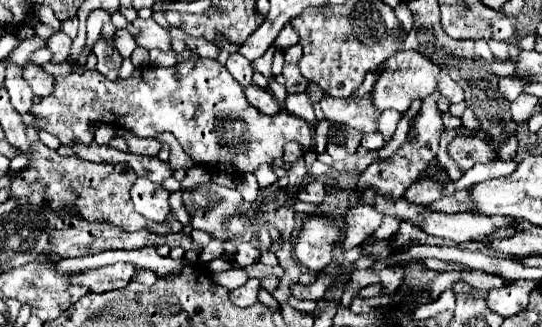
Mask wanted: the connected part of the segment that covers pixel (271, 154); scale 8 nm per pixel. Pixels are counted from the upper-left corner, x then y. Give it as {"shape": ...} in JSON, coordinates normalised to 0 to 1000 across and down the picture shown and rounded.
{"shape":[[[363,180],[363,187],[341,187],[323,205],[256,205],[245,217],[242,242],[212,242],[201,248],[194,229],[186,229],[175,211],[146,205],[142,223],[131,223],[124,235],[105,235],[101,278],[76,303],[68,321],[57,327],[57,352],[68,364],[68,394],[79,394],[94,413],[101,413],[113,443],[135,450],[135,443],[168,443],[172,437],[172,407],[168,382],[172,376],[197,376],[197,382],[216,382],[227,388],[223,376],[234,376],[242,346],[249,346],[249,413],[253,419],[286,419],[290,407],[312,401],[323,413],[323,425],[334,437],[338,462],[352,474],[352,486],[363,505],[375,505],[389,523],[415,523],[415,529],[467,529],[478,505],[485,498],[511,498],[511,529],[515,541],[526,535],[522,517],[522,450],[533,431],[548,431],[555,450],[570,456],[574,450],[574,394],[566,370],[515,346],[507,358],[482,352],[470,327],[459,321],[445,297],[448,266],[437,248],[415,254],[415,242],[430,242],[423,217],[397,180]]]}

